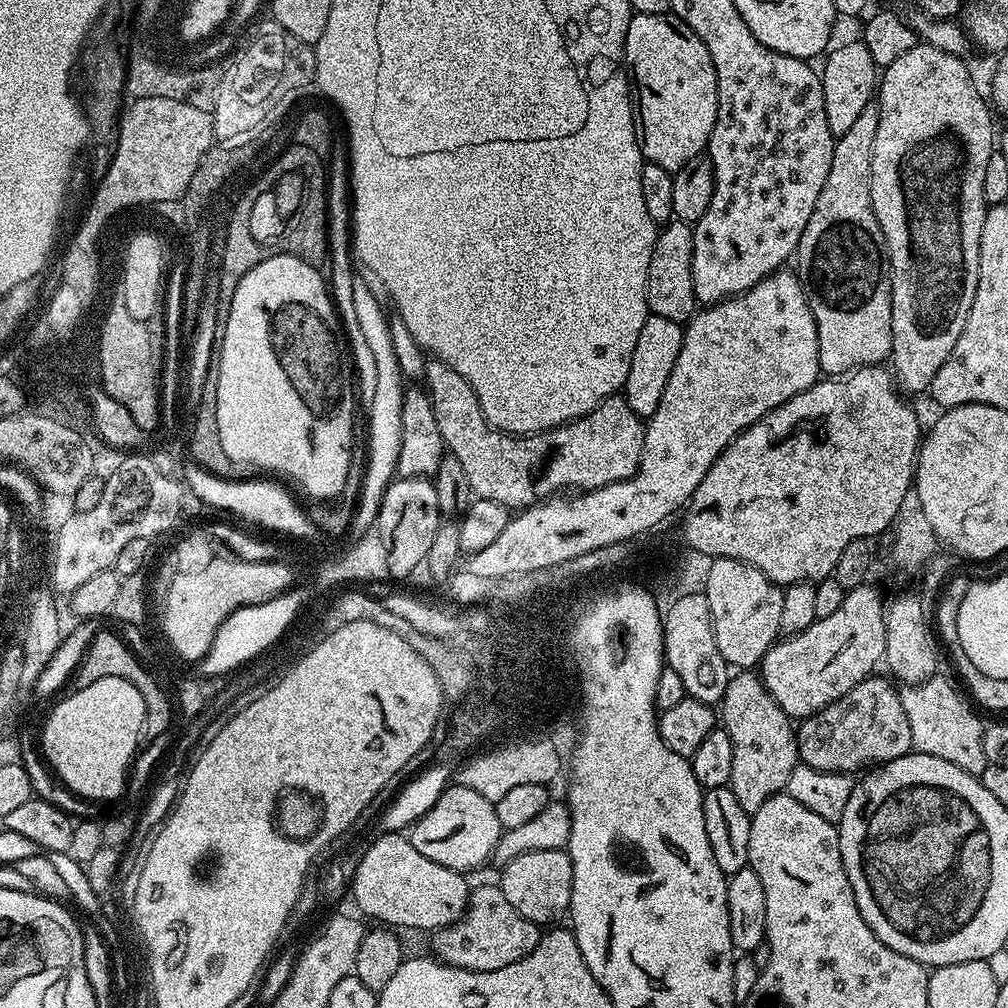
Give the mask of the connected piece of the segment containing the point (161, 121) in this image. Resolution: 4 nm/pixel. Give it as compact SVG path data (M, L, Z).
M144 97L133 99L129 107L123 109L119 117L119 136L117 140L117 150L111 161L107 173L103 177L106 181L106 188L110 190L110 198L114 198L114 210L140 202L140 200L158 200L158 198L172 198L176 196L188 182L196 162L199 161L202 150L206 144L213 140L213 120L211 113L199 110L180 100L160 97Z

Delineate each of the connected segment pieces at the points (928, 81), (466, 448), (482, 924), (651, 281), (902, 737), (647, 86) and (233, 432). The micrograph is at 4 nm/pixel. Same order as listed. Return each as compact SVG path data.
M918 42L913 48L906 50L906 54L902 54L902 58L890 62L890 66L883 69L878 80L880 117L878 118L878 134L874 134L874 154L870 166L870 202L874 206L878 226L882 226L882 234L888 243L890 274L892 275L890 368L894 373L899 391L904 394L909 394L908 392L927 393L931 389L934 374L938 374L942 362L946 362L946 358L950 358L950 350L954 350L954 342L958 342L958 334L962 334L962 326L966 326L968 311L974 302L974 294L978 290L978 250L980 249L982 222L986 211L982 181L986 174L986 162L990 162L990 154L994 151L994 132L992 136L994 112L985 93L983 96L979 86L972 81L972 72L963 64L964 62L961 57L947 53L946 50L938 50L934 46Z
M435 358L429 359L422 377L422 384L428 393L430 402L434 406L434 419L438 422L438 434L442 434L442 442L444 443L445 449L447 449L454 458L458 458L458 463L464 468L466 479L470 482L473 493L481 500L502 502L502 506L506 506L510 510L523 510L532 507L533 504L539 504L557 494L563 493L565 490L601 488L602 486L610 486L614 482L629 480L629 478L636 473L640 465L642 450L644 449L646 424L641 416L634 414L630 410L630 406L624 401L623 395L617 394L608 396L597 408L590 410L590 414L579 416L577 420L571 420L568 424L560 424L557 428L547 428L544 432L534 432L531 434L513 434L511 432L502 432L500 429L494 428L489 424L487 418L482 414L482 406L478 402L478 398L470 386L470 382L466 382L466 378L462 378L462 374L458 374L458 370L450 370L450 366L446 366L442 361Z
M499 883L480 884L468 894L468 906L463 916L445 928L437 928L431 933L431 951L435 959L452 968L465 968L471 972L489 972L502 970L502 966L510 966L510 962L518 962L526 958L538 946L542 935L541 925L530 918L522 918L510 902L506 902L506 894L502 894Z
M673 219L663 225L656 233L654 254L650 254L648 267L648 311L658 318L670 318L670 322L678 322L681 326L698 311L698 301L694 294L694 278L692 277L692 251L694 238L693 225Z
M873 674L830 706L801 719L795 729L799 759L814 770L860 774L913 751L900 692L888 680Z
M637 12L633 15L630 26L626 30L624 66L630 81L634 119L636 121L636 141L640 144L640 152L644 155L647 163L662 166L662 170L675 174L682 166L686 166L686 162L690 162L690 158L701 155L707 149L708 139L714 130L714 122L718 118L718 78L714 70L714 62L710 62L710 50L706 50L706 46L702 46L702 38L698 38L698 34L694 34L694 30L690 30L690 26L686 26L686 22L682 22L677 16L673 16L668 12L662 14Z
M271 256L260 260L258 266L248 272L238 282L234 298L228 303L228 314L223 317L224 341L220 351L220 369L215 401L218 414L218 438L222 438L222 450L237 466L253 464L256 468L265 468L268 472L281 472L292 480L297 480L316 502L327 502L339 494L352 456L351 420L358 415L358 392L354 387L354 367L352 353L349 351L348 337L342 327L329 285L325 277L320 277L321 269L315 264L308 264L293 256Z

